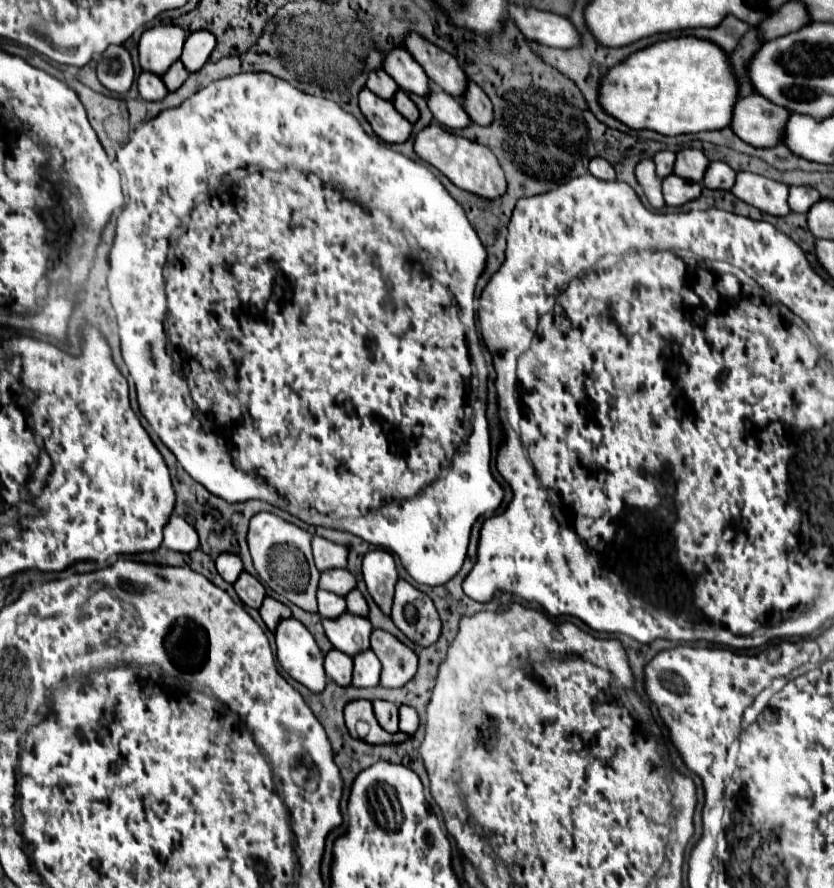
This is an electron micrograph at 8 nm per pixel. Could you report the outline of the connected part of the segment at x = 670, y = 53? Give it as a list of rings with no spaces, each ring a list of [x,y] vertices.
[[[678,37],[640,49],[626,57],[622,63],[608,69],[600,79],[598,91],[600,107],[626,127],[636,131],[650,129],[660,135],[682,135],[728,127],[728,121],[732,121],[732,101],[736,101],[738,95],[738,83],[732,75],[728,55],[718,45],[698,37]]]

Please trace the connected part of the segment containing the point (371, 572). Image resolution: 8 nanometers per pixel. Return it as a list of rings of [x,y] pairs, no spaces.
[[[382,549],[370,551],[362,561],[362,573],[364,573],[368,593],[372,595],[376,605],[382,609],[382,613],[390,615],[394,585],[398,581],[394,557]]]

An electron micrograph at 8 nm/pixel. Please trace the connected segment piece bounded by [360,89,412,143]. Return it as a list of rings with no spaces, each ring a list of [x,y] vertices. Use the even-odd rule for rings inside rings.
[[[362,89],[360,109],[370,121],[374,133],[384,143],[404,143],[412,133],[412,123],[406,121],[390,101],[376,97],[372,91]]]

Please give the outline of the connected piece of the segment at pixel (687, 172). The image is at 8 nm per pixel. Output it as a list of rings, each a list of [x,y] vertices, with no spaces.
[[[682,149],[676,155],[674,163],[674,173],[686,181],[696,181],[700,183],[704,177],[704,171],[708,167],[708,159],[702,151],[698,149]]]

